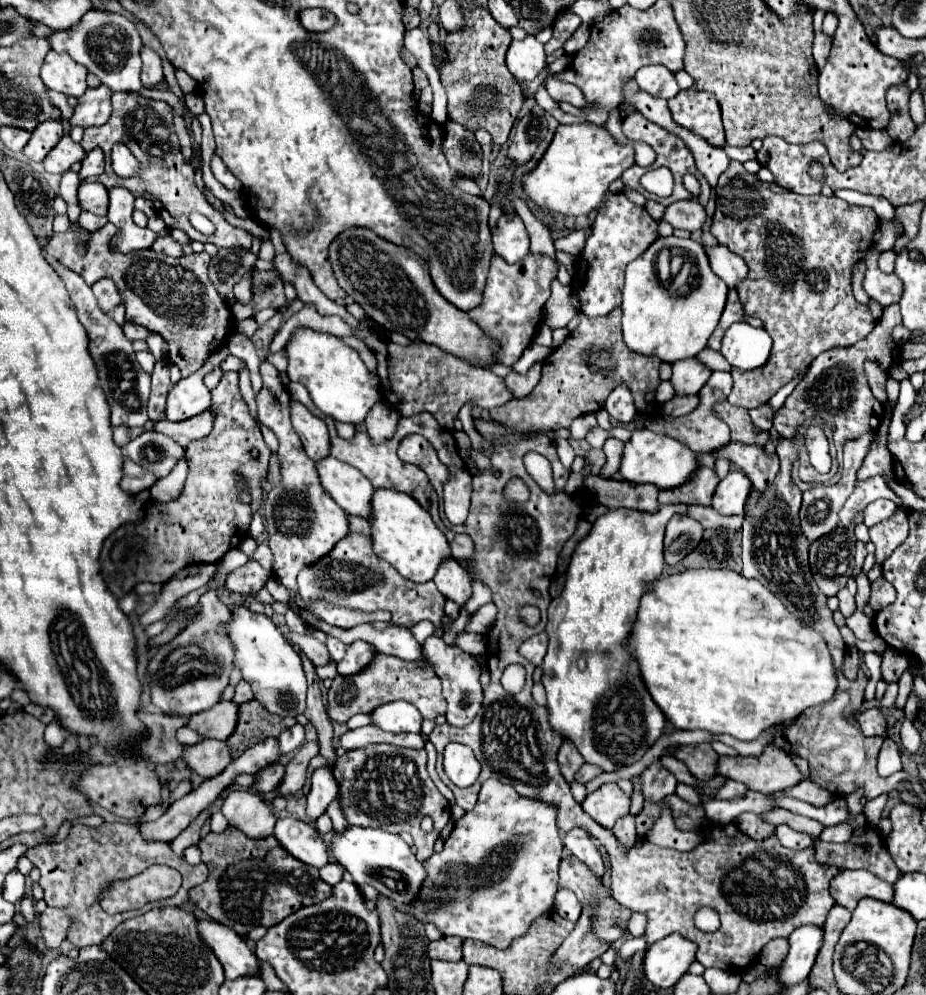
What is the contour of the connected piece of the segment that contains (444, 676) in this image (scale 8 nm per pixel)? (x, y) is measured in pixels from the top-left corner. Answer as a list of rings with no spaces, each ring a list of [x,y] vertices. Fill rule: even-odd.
[[[431,636],[425,640],[423,656],[427,658],[427,662],[431,662],[435,666],[435,674],[441,678],[443,696],[447,700],[447,722],[451,722],[453,726],[467,726],[483,704],[483,690],[481,690],[481,682],[479,682],[481,668],[475,664],[471,654],[465,654],[457,646],[453,646],[453,648],[447,646],[437,636]]]

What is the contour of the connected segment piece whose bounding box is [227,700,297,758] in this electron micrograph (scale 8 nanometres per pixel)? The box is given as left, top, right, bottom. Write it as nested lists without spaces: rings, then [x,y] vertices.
[[[257,700],[241,704],[239,724],[235,728],[235,734],[227,740],[227,744],[233,748],[231,750],[233,758],[243,754],[249,746],[255,746],[257,742],[263,742],[267,738],[277,738],[287,726],[291,728],[295,722],[297,720],[293,716],[281,718],[267,712]]]

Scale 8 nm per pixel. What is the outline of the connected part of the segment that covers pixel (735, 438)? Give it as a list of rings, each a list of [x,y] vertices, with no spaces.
[[[721,400],[713,406],[713,412],[731,428],[731,442],[763,446],[767,440],[771,440],[769,432],[761,432],[761,434],[753,432],[753,422],[749,418],[749,412],[743,410],[741,406],[733,406],[727,400]]]

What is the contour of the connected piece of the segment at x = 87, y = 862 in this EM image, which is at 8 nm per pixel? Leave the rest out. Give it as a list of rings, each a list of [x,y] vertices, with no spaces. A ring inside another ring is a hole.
[[[119,822],[119,828],[115,826],[115,830],[113,830],[113,826],[107,826],[107,844],[99,844],[89,826],[75,824],[71,828],[69,836],[63,842],[59,842],[59,844],[37,844],[37,846],[29,848],[25,856],[41,872],[39,884],[45,892],[47,906],[61,908],[69,916],[71,926],[69,926],[69,932],[67,932],[67,940],[75,948],[101,944],[123,920],[133,918],[133,916],[141,916],[155,906],[185,904],[189,900],[189,890],[203,884],[207,880],[207,874],[209,874],[207,866],[203,862],[197,864],[197,866],[191,866],[171,850],[169,842],[147,842],[143,838],[143,834],[139,832],[139,824],[123,824],[123,822]],[[153,864],[171,866],[183,876],[183,884],[181,884],[179,892],[173,898],[167,898],[167,900],[161,900],[161,902],[151,902],[151,904],[147,904],[139,910],[131,910],[131,912],[123,912],[123,914],[115,914],[115,916],[105,914],[103,908],[99,906],[101,892],[107,890],[111,882],[127,880],[131,876],[137,876]]]

